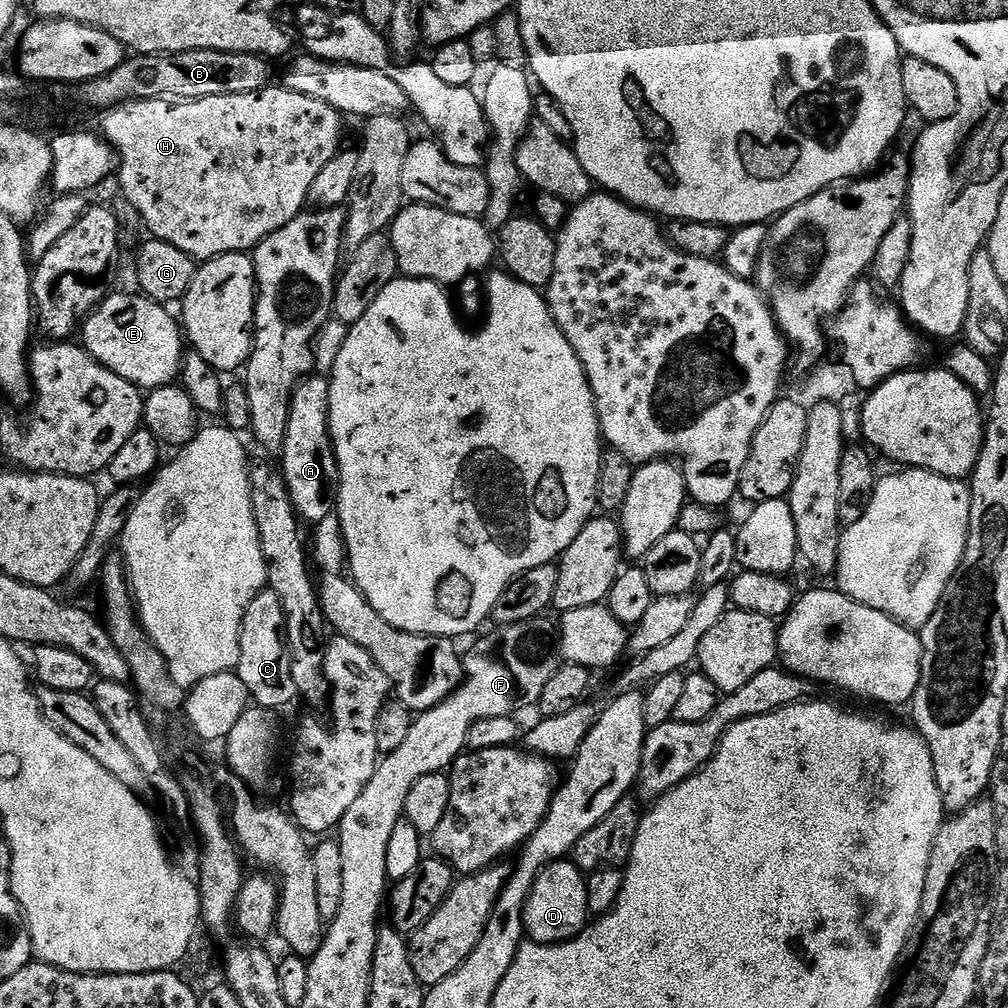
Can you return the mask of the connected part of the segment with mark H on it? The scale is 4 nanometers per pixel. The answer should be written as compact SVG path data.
M269 86L260 92L250 94L230 94L229 96L215 96L201 100L132 100L128 104L120 104L99 113L100 128L105 140L116 149L118 157L118 173L121 180L123 199L129 200L140 211L148 228L155 239L170 242L170 246L178 246L180 250L190 254L193 260L203 262L212 260L222 254L231 252L251 253L274 230L282 230L286 222L290 222L301 212L305 211L309 203L312 187L319 172L342 150L340 139L344 136L345 117L334 106L322 102L318 98L310 98L306 94L298 94L287 86Z

